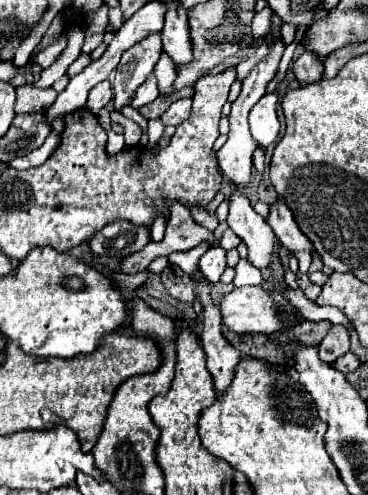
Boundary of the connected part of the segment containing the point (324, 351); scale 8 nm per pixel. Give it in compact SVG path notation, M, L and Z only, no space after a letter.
M332 326L326 338L320 342L320 360L326 364L332 364L336 358L346 354L350 350L350 336L344 326Z

